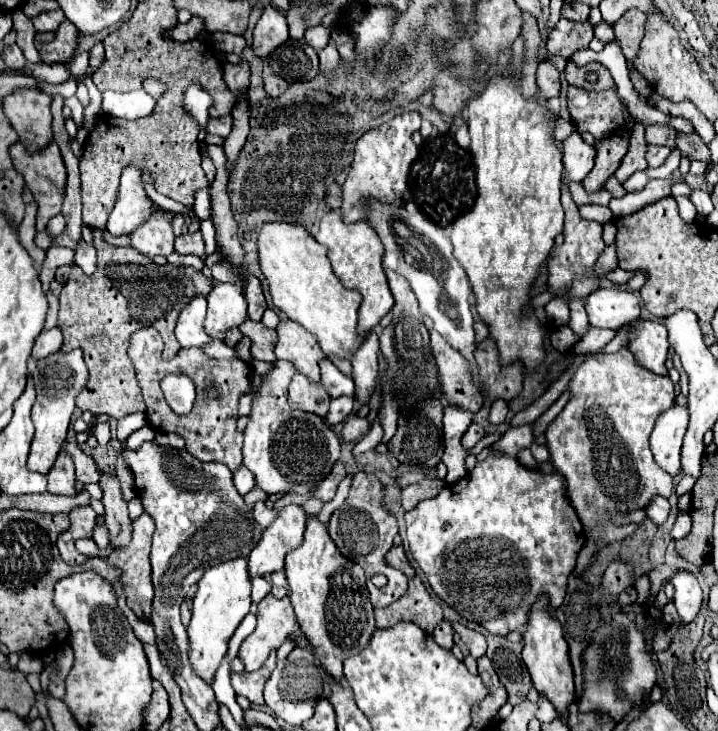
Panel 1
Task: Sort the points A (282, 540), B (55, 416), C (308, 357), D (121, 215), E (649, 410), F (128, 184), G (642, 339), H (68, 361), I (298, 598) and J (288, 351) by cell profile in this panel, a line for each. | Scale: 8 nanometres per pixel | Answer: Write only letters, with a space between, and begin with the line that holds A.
A
B H
C J
D F
E
G
I

